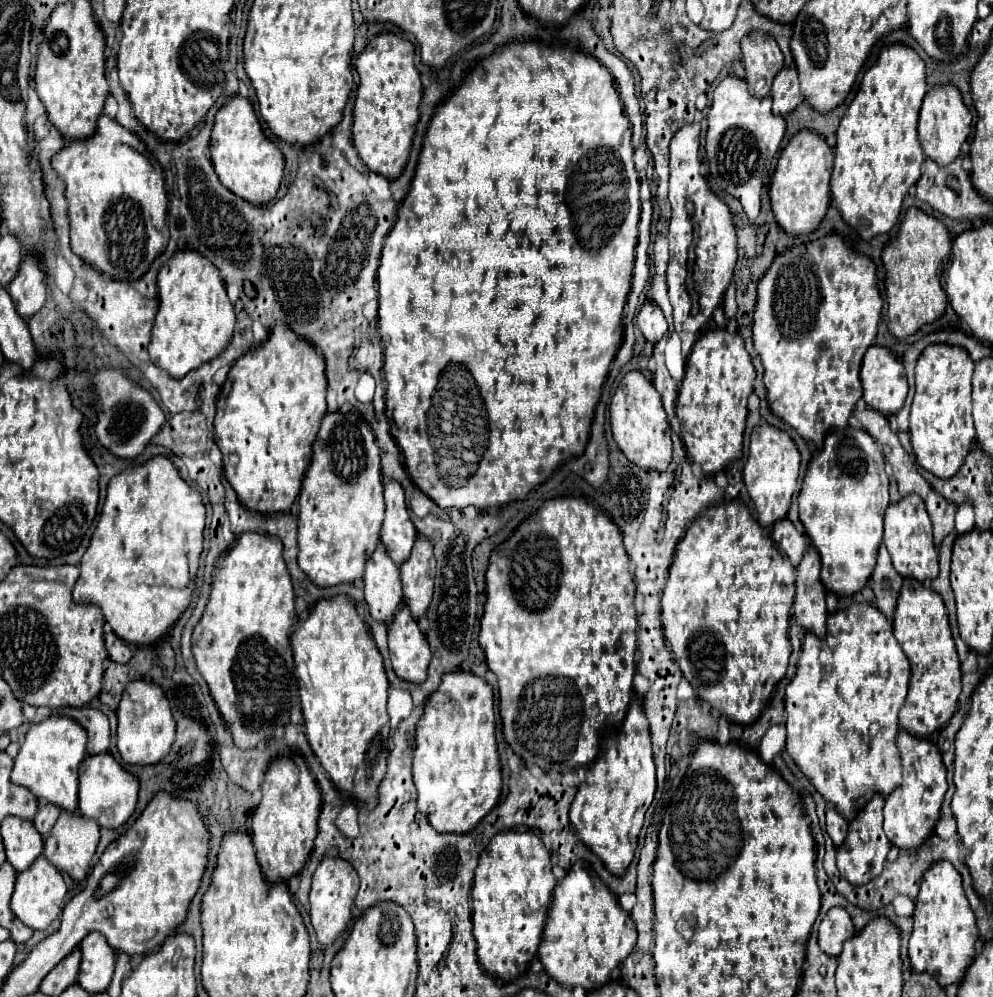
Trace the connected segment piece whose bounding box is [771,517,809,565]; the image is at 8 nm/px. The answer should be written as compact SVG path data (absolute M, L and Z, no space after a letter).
M787 517L779 519L773 525L771 533L773 533L773 541L787 553L787 557L791 559L791 563L797 565L801 561L805 549L809 547L809 539L803 533L799 533L795 529L795 525Z

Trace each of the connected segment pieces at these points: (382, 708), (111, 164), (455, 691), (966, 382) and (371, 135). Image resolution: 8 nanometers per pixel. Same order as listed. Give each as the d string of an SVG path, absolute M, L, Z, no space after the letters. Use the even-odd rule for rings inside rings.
M347 595L319 599L309 609L309 617L295 623L291 631L291 649L303 709L303 727L315 757L329 773L329 779L335 787L373 807L373 803L377 801L377 787L385 777L385 761L389 753L389 681L383 667L383 657L377 651L363 617L359 617L355 603Z
M101 115L95 135L73 139L51 159L51 167L65 183L73 253L119 281L145 275L169 241L163 169L141 147L145 145L135 133Z
M467 671L445 673L437 691L429 697L417 723L413 753L413 781L417 787L417 807L441 833L469 833L499 801L501 765L495 743L493 689L477 675Z
M935 343L925 349L915 365L915 397L909 417L911 445L917 463L941 479L957 473L963 457L975 441L971 417L971 375L973 361L963 347Z
M379 33L371 37L355 61L359 87L351 125L353 145L363 163L387 179L397 179L401 175L409 159L415 123L419 121L419 101L423 87L419 71L413 65L413 57L415 47L411 41L397 37L395 33ZM365 91L369 97L365 97Z

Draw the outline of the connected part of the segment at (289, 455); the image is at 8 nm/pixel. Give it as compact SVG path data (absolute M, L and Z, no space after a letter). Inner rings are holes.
M277 323L263 343L233 363L217 399L215 443L223 453L223 475L235 489L243 507L259 513L285 513L291 509L299 495L301 477L309 467L311 445L319 431L319 423L327 413L325 391L327 379L323 355L283 323Z

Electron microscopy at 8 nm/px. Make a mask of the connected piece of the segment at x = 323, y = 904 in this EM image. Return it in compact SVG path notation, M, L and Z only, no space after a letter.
M325 855L325 859L321 859L321 863L317 865L317 871L313 873L313 883L311 883L311 893L309 893L311 923L317 933L319 943L327 945L347 929L351 921L351 907L353 907L357 889L359 889L359 877L347 859L339 855L335 857Z

